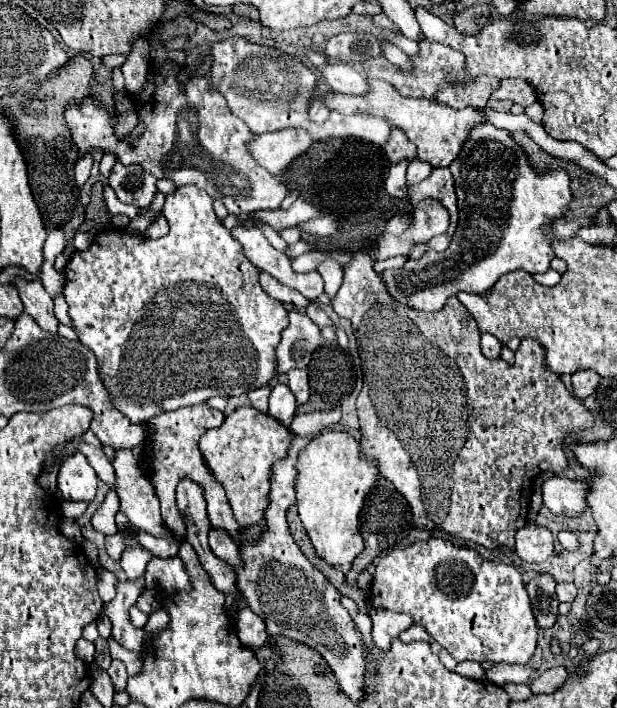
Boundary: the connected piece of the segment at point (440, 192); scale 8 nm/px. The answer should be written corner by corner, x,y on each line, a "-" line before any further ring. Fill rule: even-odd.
433,168
433,172
421,184
409,188
409,198
411,198
413,207
425,196
439,198
445,204
445,208
451,214
451,224
449,224
447,236
453,236
453,232
457,228
457,220
459,220
459,210
457,210
457,196
455,196
455,186
453,186
453,176
451,176
449,168

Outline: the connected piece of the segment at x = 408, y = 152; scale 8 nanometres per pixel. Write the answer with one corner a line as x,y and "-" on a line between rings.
391,126
391,134
389,134
389,140
383,144
383,150
391,162
399,158
409,158
409,160
415,158
415,146
409,142
405,132
395,126

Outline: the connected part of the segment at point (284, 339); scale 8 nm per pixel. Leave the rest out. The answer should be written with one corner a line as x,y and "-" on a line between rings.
297,310
289,312
289,326
281,334
281,344
277,348
279,372
289,372
293,368
305,368
311,354
325,342
321,330
313,324
307,314

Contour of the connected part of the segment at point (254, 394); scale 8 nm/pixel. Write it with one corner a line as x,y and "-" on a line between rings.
263,386
263,388
251,390
251,392
247,394
247,398
249,398
249,402
251,402
253,408
257,408
257,410
261,410
261,412
267,412
269,392
271,392
271,388
269,388
269,386

